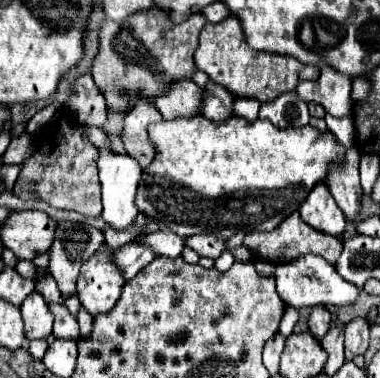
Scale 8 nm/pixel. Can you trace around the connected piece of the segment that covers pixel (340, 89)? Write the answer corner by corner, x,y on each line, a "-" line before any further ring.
323,66
321,76
315,82
301,82
297,86
297,94
305,102
321,104
329,114
337,118
353,116
353,100
351,100
351,78

